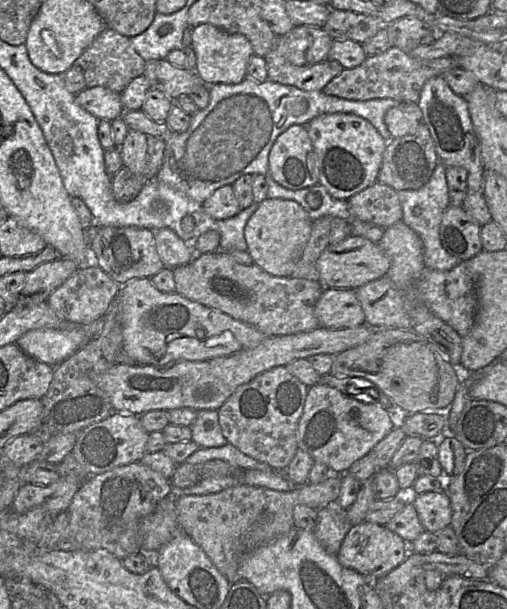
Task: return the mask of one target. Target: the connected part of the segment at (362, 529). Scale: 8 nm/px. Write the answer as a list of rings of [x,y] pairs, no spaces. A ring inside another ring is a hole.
[[[363,521],[350,528],[342,541],[337,559],[342,566],[353,569],[373,581],[396,568],[408,553],[408,544],[396,533],[386,526]]]

